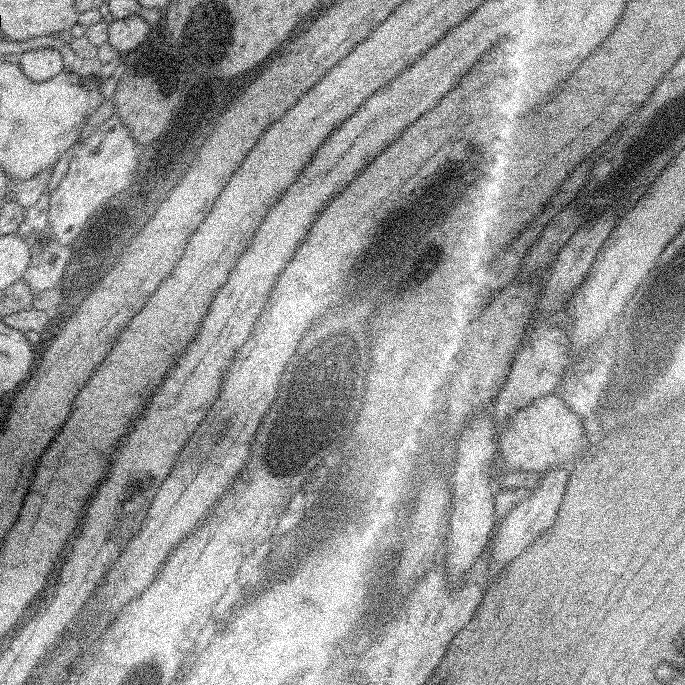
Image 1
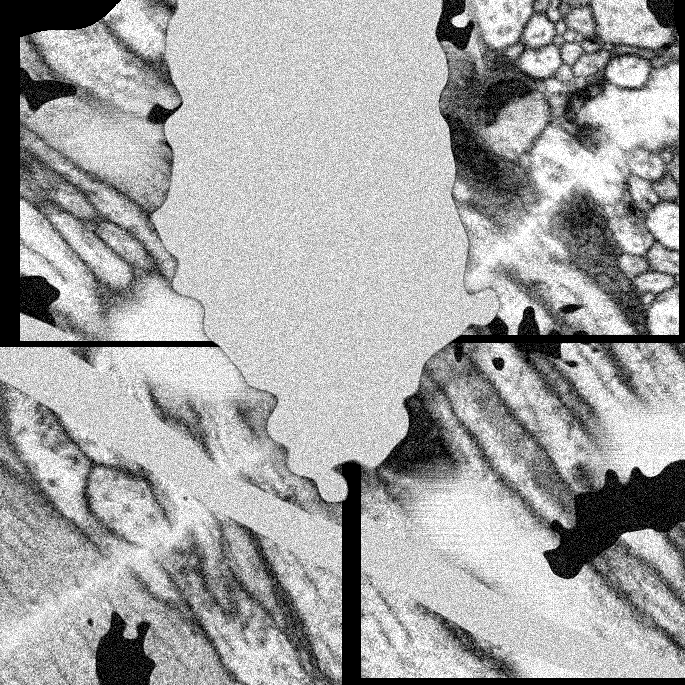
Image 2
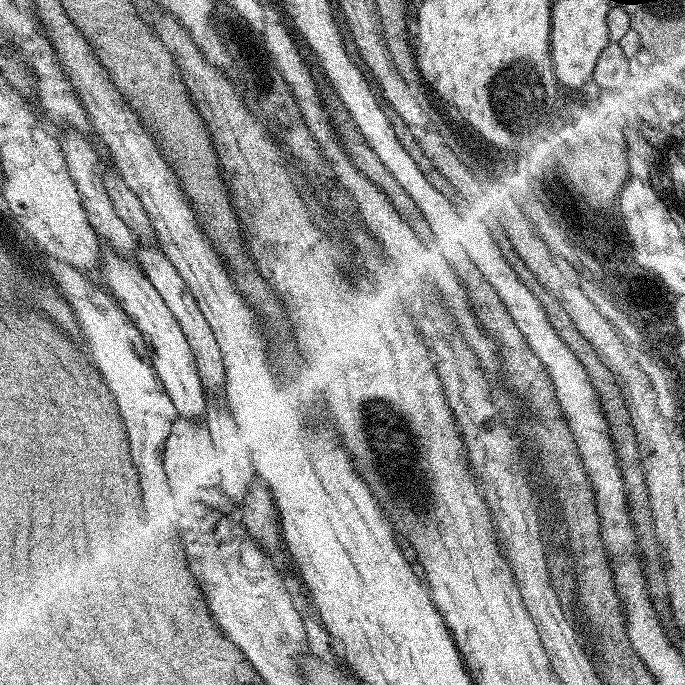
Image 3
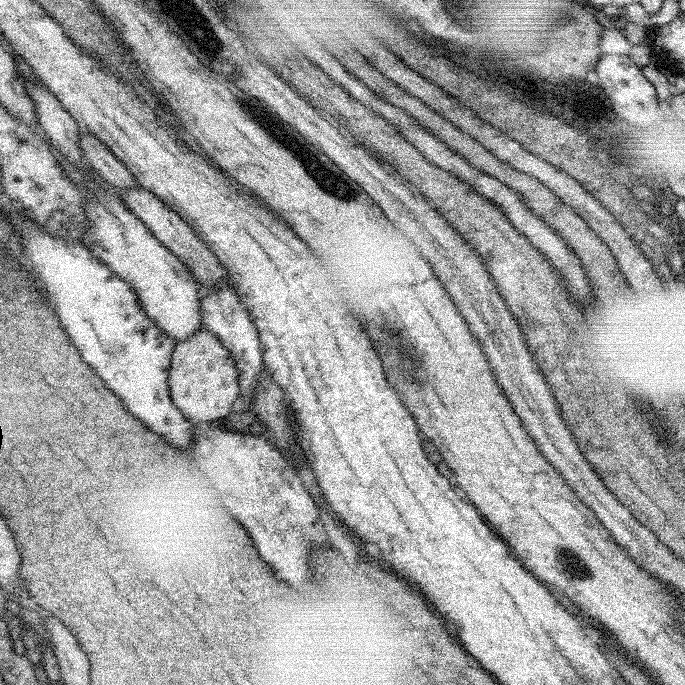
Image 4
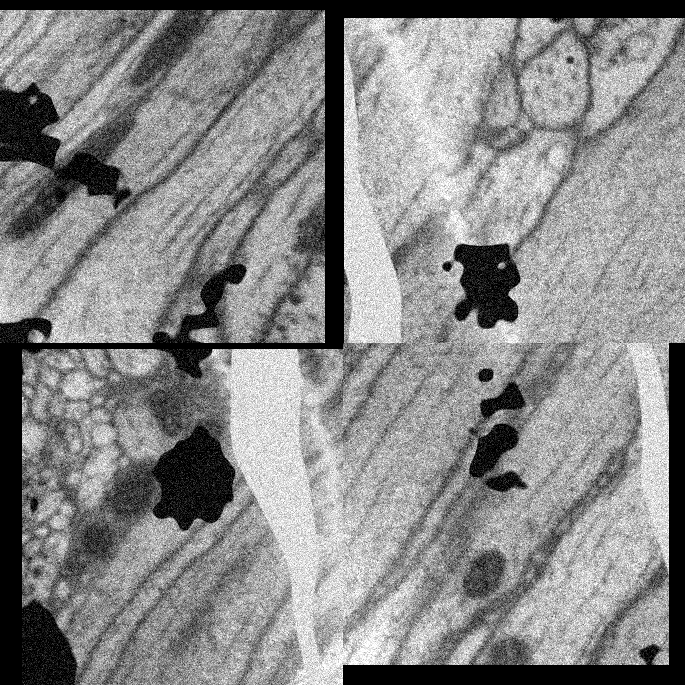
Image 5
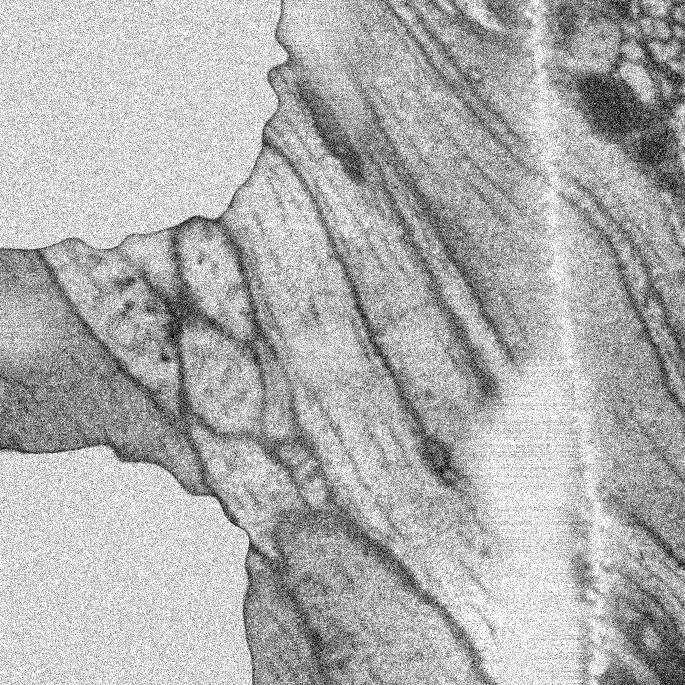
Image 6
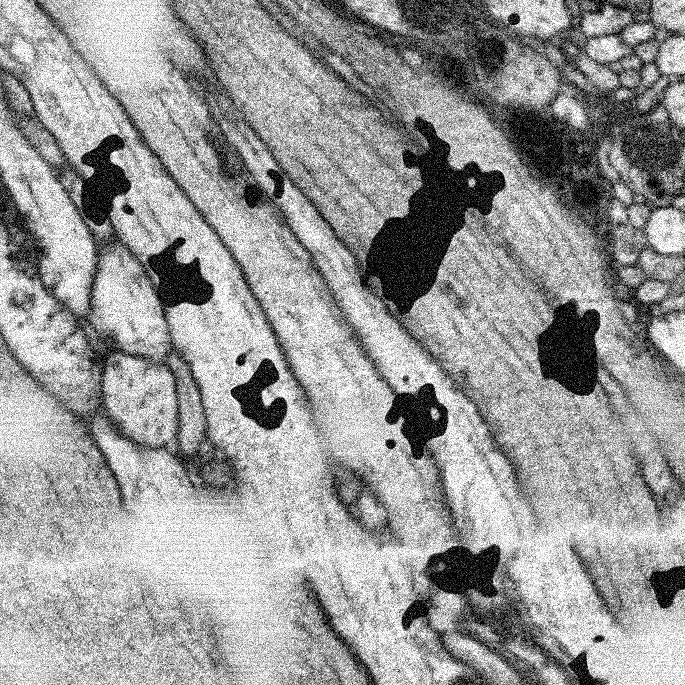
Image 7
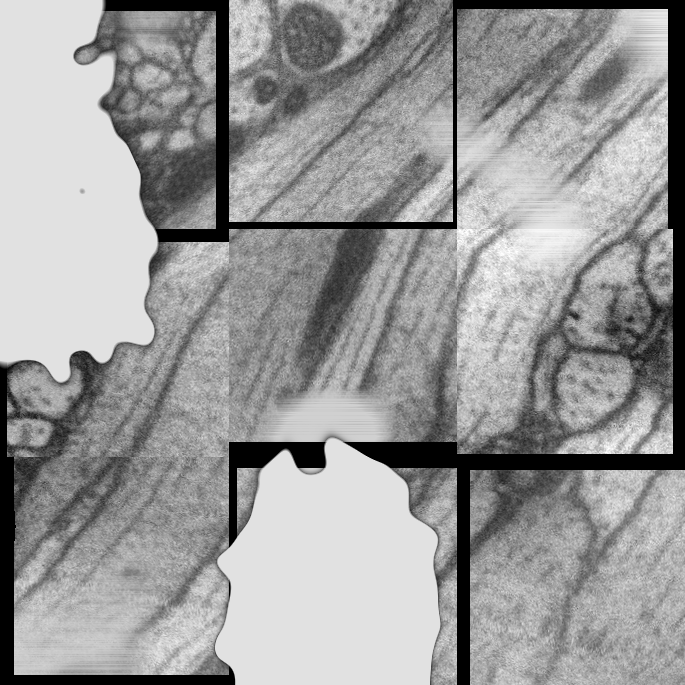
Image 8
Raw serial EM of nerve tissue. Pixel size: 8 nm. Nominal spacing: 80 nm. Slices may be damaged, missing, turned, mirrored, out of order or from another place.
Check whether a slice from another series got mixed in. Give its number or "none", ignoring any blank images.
none

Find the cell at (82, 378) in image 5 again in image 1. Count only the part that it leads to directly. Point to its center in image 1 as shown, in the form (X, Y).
(127, 35)

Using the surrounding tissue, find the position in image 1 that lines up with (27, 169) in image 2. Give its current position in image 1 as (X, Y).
(661, 126)

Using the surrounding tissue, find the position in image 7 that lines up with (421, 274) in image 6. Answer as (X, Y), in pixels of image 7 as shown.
(344, 305)

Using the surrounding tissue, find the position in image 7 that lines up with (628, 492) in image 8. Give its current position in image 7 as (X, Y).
(136, 484)

